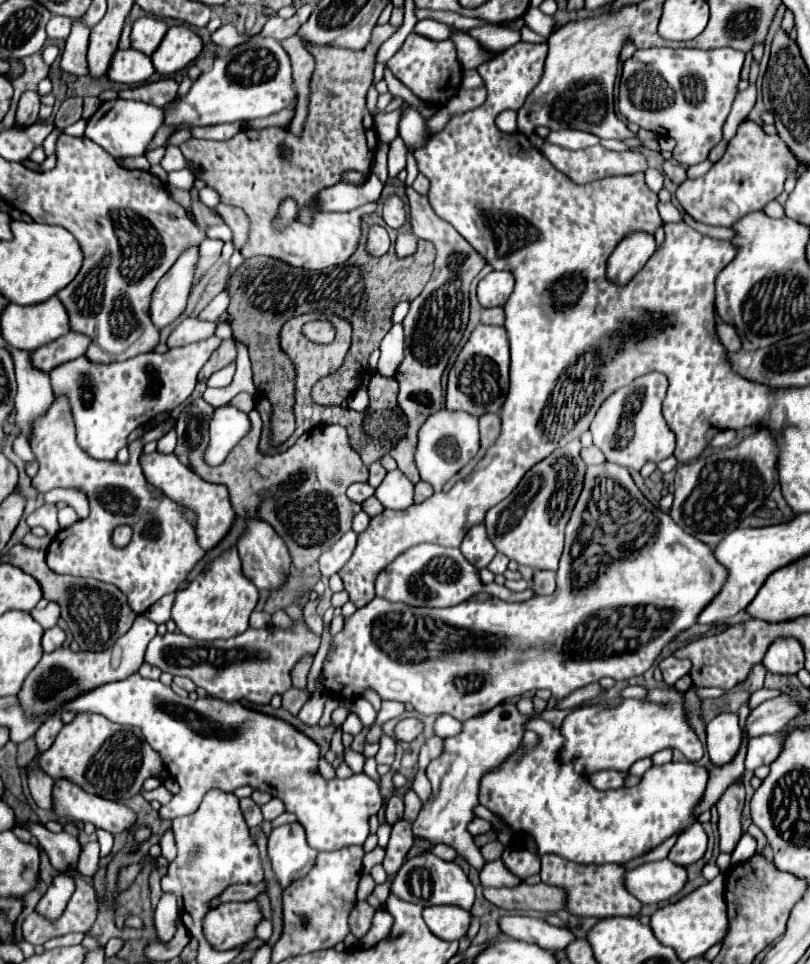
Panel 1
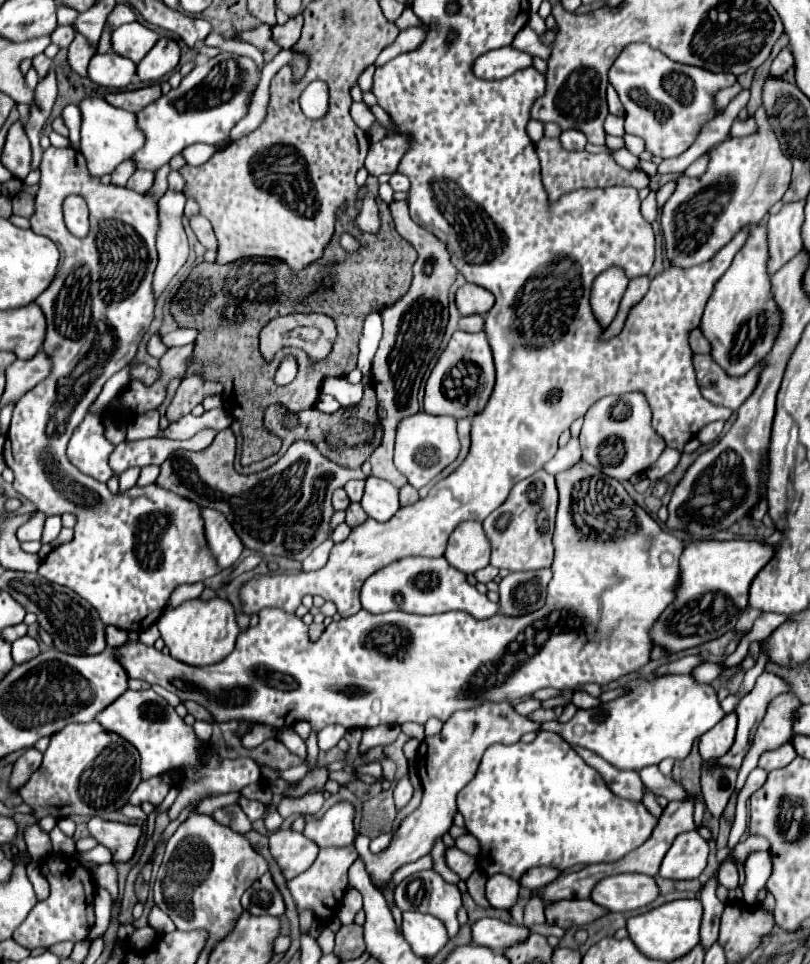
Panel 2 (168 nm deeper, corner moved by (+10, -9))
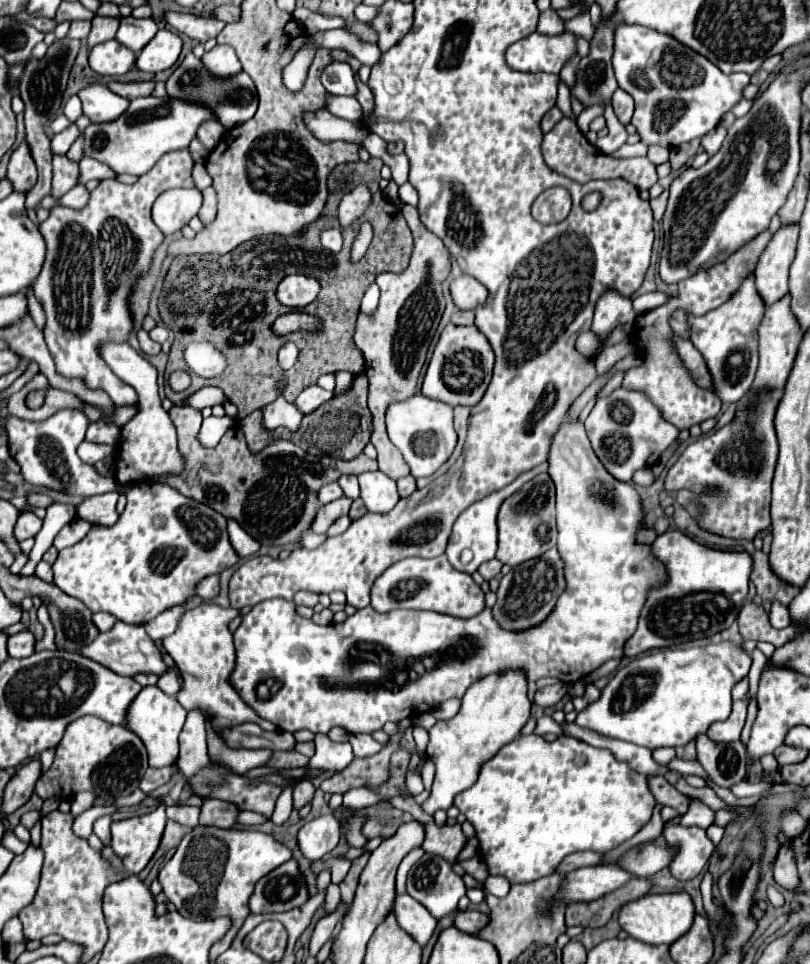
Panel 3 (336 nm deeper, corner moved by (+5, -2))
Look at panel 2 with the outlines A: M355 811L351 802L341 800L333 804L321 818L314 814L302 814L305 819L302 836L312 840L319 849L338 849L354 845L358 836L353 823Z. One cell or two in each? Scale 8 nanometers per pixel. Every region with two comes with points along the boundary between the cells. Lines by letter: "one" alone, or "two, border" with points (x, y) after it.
A: one

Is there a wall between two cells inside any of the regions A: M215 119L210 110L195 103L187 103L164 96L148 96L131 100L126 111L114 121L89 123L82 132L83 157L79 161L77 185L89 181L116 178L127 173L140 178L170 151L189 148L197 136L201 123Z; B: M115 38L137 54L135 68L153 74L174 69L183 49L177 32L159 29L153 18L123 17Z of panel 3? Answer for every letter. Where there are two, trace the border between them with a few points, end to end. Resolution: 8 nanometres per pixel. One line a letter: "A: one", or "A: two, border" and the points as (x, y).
A: two, border (83, 156), (99, 160), (117, 173)
B: two, border (160, 29), (149, 41), (136, 53)

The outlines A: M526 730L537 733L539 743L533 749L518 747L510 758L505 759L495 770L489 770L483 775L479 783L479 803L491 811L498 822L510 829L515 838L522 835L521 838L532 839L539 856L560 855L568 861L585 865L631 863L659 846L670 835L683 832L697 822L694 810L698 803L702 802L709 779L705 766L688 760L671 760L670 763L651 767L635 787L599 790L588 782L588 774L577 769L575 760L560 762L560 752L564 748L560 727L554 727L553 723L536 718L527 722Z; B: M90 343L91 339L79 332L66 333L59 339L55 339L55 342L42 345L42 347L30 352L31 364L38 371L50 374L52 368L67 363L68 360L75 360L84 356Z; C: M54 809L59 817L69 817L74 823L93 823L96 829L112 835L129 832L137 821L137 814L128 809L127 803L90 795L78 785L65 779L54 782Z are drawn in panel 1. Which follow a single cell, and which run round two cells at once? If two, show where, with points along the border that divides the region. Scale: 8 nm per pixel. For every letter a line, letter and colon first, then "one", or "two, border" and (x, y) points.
A: one
B: one
C: one

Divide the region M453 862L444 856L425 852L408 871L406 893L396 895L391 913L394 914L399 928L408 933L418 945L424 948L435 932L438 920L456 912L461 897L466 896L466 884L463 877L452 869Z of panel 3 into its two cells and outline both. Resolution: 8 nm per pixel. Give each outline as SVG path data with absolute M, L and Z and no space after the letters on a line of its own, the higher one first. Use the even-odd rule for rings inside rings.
M425 852L408 871L406 893L428 909L437 920L456 912L461 897L466 896L467 888L463 877L457 875L452 866L453 862L448 861L444 856Z
M408 893L396 895L391 913L394 914L399 928L408 933L422 948L432 938L438 924L438 920L430 914L430 911Z

